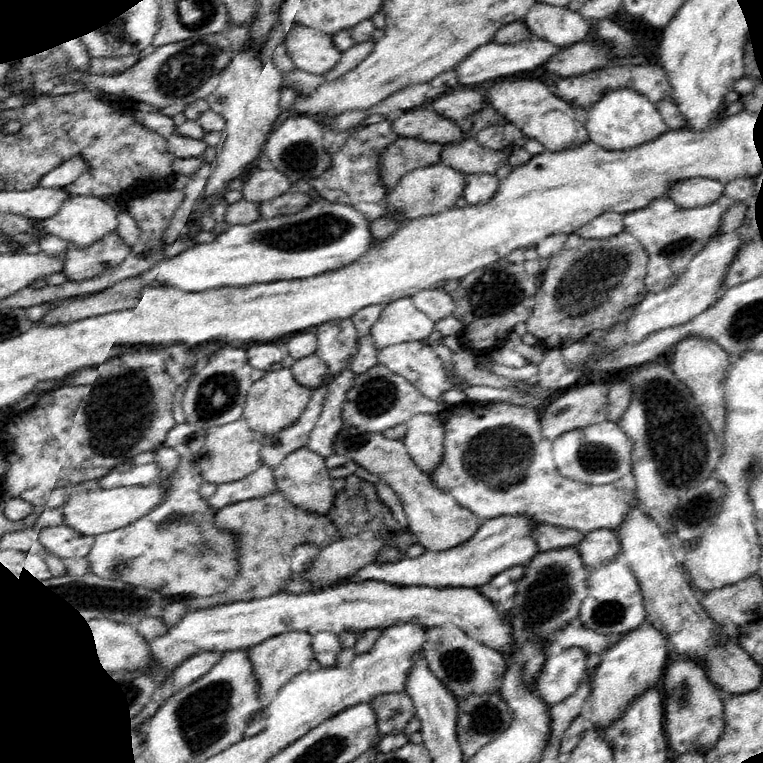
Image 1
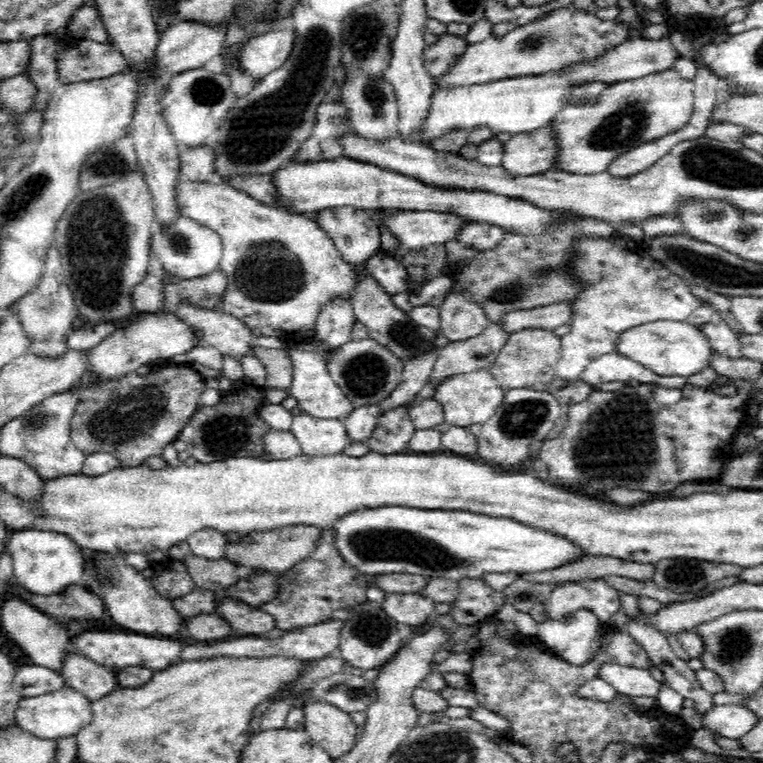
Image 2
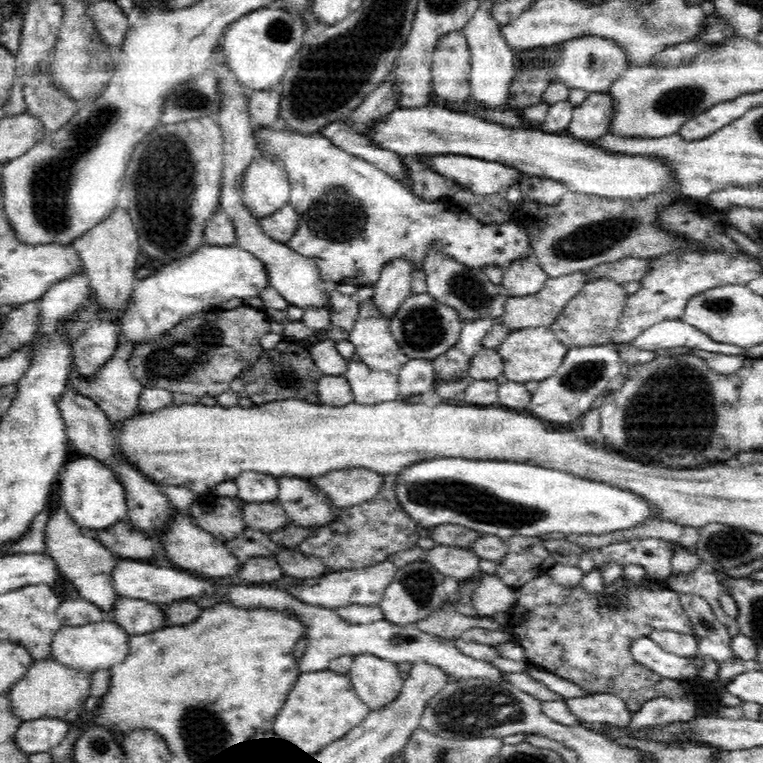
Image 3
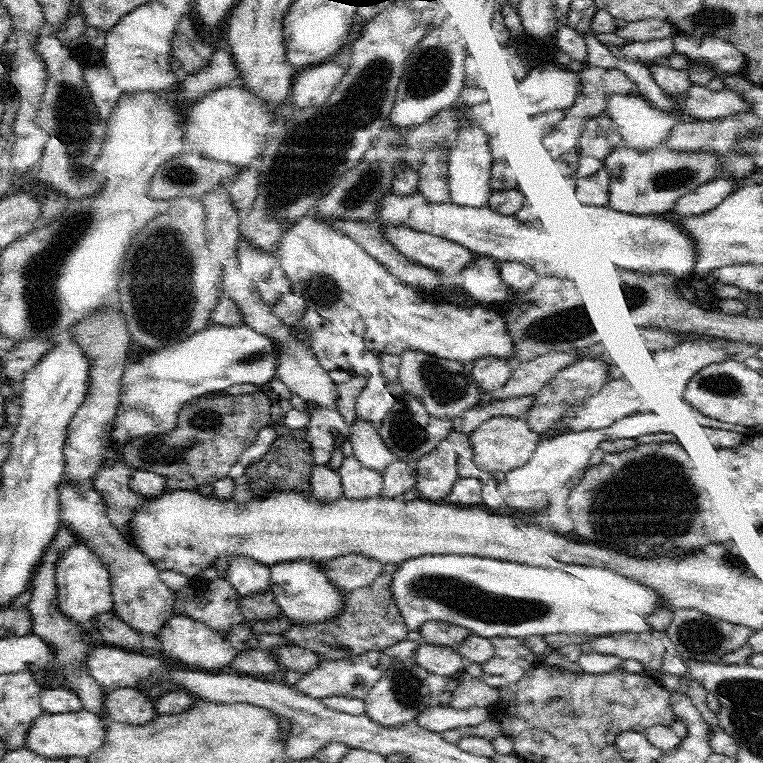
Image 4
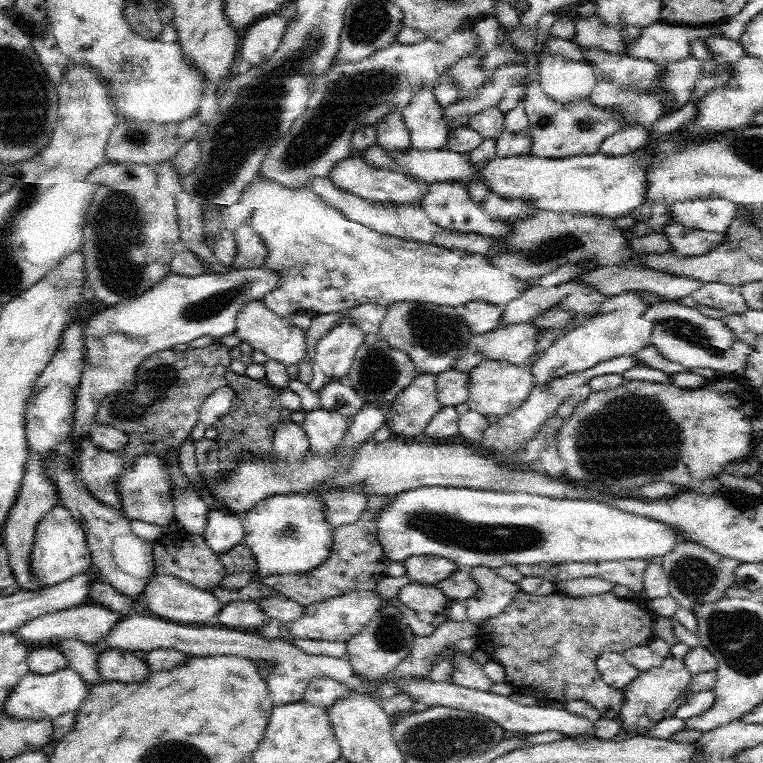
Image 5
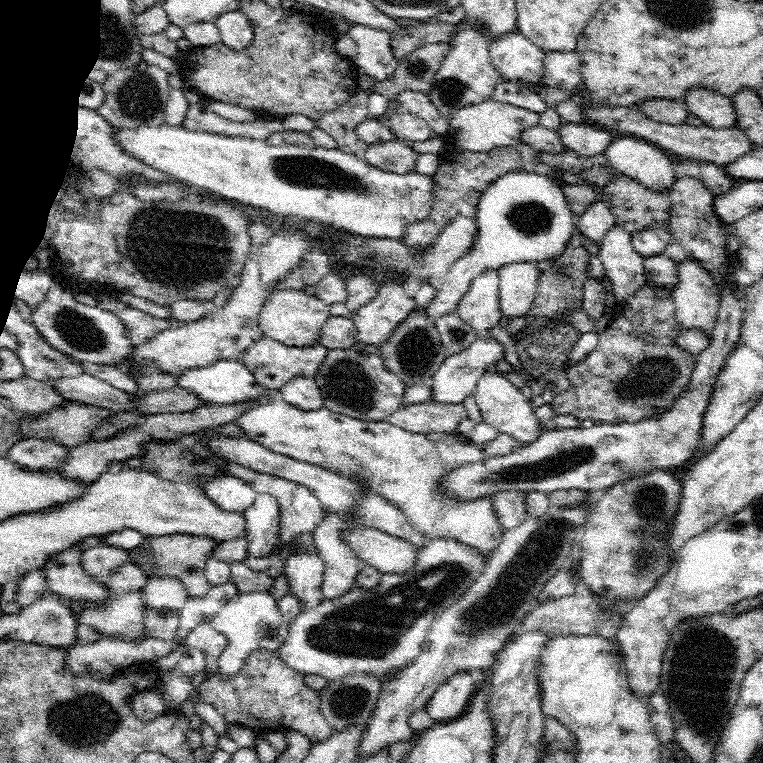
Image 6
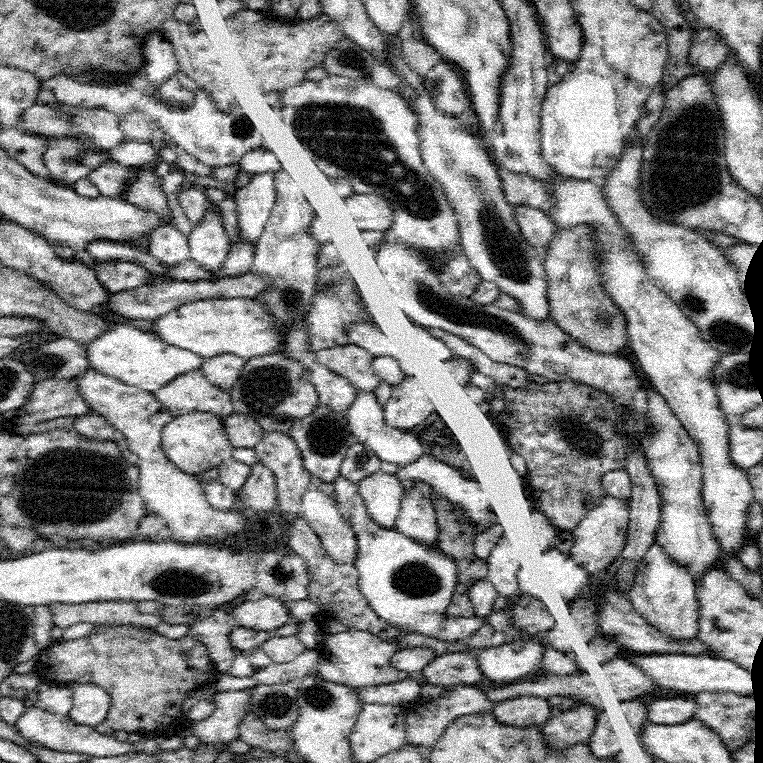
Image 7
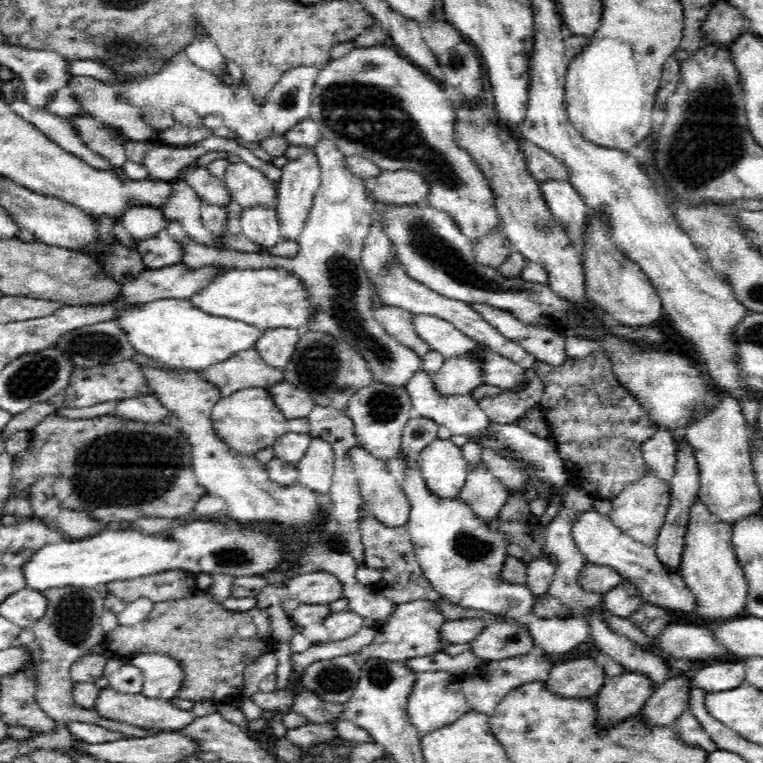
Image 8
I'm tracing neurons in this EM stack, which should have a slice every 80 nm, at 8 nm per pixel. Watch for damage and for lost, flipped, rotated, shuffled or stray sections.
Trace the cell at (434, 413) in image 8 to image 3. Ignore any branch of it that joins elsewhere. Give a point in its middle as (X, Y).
(394, 287)

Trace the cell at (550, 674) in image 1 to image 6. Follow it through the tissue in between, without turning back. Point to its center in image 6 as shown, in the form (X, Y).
(450, 698)

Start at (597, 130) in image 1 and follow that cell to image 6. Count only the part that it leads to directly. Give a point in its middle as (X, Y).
(755, 245)

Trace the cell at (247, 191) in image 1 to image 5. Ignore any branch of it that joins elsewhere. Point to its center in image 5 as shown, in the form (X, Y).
(418, 597)

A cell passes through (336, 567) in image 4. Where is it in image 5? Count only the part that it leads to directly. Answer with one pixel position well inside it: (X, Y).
(342, 507)

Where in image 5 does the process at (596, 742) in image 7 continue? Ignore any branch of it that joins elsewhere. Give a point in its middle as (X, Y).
(83, 658)

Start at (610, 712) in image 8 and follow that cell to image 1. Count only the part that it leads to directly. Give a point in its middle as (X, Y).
(558, 25)

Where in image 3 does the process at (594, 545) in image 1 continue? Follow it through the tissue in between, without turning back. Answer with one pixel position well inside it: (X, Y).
(264, 105)

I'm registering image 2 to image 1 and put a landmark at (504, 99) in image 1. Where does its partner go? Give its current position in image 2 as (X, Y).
(156, 613)

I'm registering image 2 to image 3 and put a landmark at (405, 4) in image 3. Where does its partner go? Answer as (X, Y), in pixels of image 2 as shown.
(325, 58)

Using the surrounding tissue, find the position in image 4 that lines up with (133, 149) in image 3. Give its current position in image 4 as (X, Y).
(128, 236)

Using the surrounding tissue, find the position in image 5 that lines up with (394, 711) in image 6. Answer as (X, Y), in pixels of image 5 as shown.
(316, 19)

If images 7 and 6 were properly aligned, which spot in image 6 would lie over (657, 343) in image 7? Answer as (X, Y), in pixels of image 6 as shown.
(709, 485)

